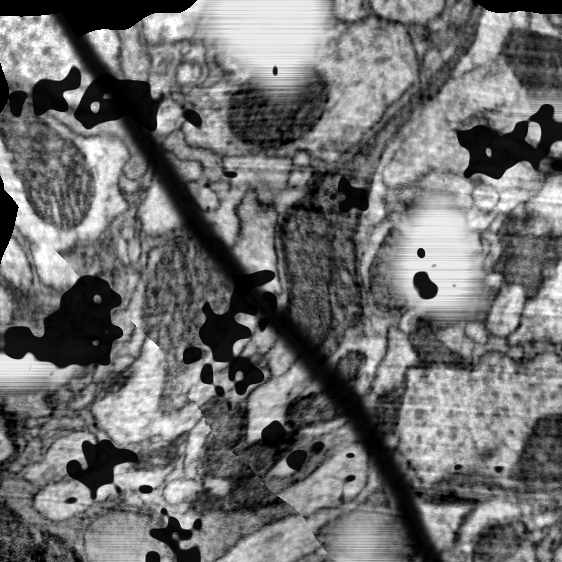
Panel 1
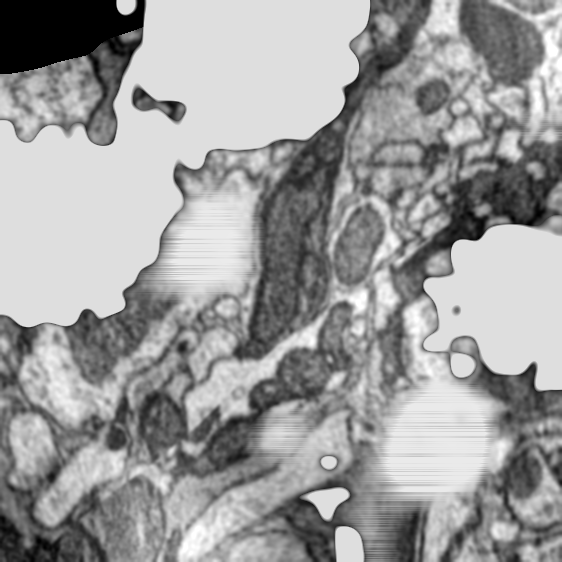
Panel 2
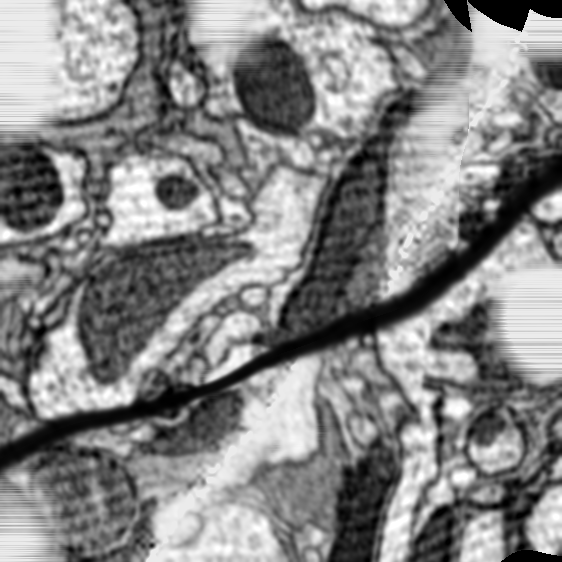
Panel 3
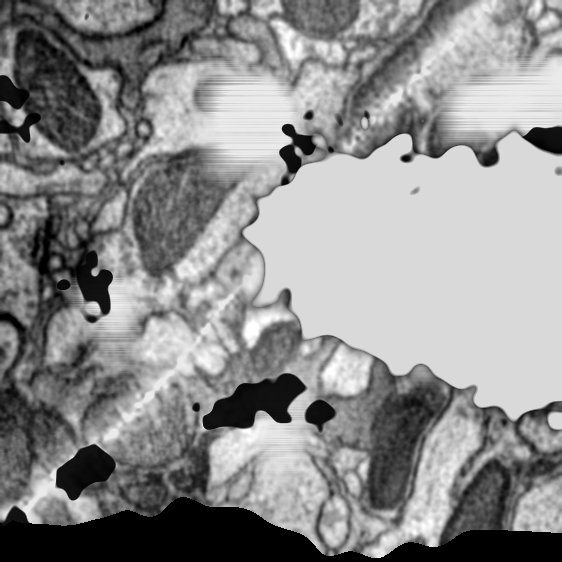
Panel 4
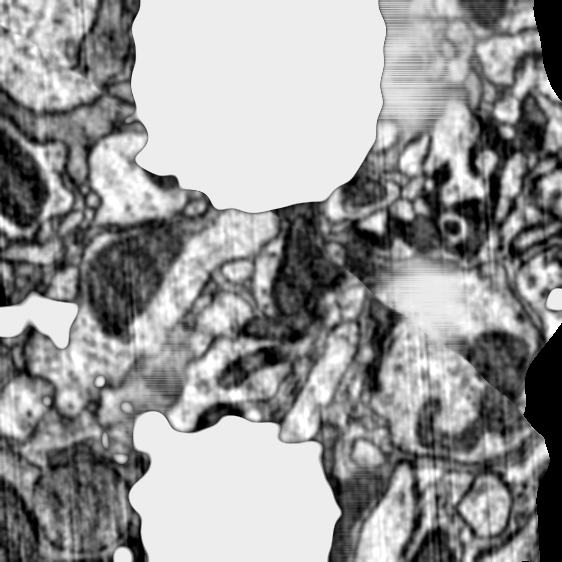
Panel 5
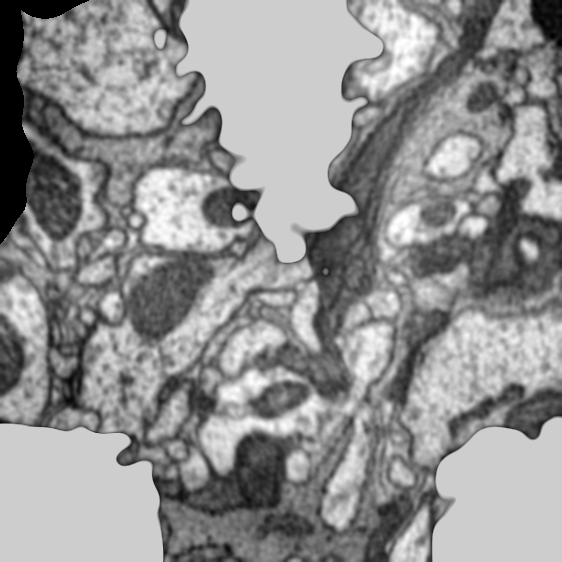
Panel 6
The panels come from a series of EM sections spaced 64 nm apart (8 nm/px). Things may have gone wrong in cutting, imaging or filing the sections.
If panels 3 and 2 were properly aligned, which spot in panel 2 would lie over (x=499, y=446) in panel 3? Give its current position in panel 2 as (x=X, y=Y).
(x=539, y=500)

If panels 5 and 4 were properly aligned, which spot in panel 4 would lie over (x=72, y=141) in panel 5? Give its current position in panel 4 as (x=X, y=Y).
(x=123, y=70)

